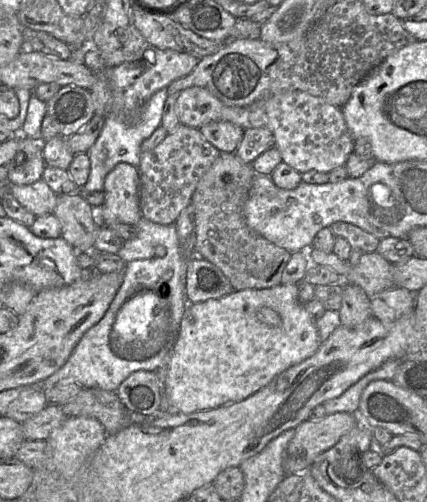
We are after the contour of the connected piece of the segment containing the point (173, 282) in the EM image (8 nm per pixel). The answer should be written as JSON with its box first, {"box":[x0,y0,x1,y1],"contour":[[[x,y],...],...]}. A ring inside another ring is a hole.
{"box":[36,217,189,392],"contour":[[[141,217],[134,227],[134,238],[126,240],[117,253],[127,263],[120,289],[103,318],[83,335],[68,361],[53,375],[37,383],[36,387],[42,391],[58,383],[76,382],[82,388],[116,392],[129,375],[140,370],[156,372],[170,355],[179,334],[183,314],[188,307],[186,274],[189,258],[181,253],[175,223],[161,225]],[[158,245],[166,249],[166,255],[162,258],[155,257],[155,248]]]}

